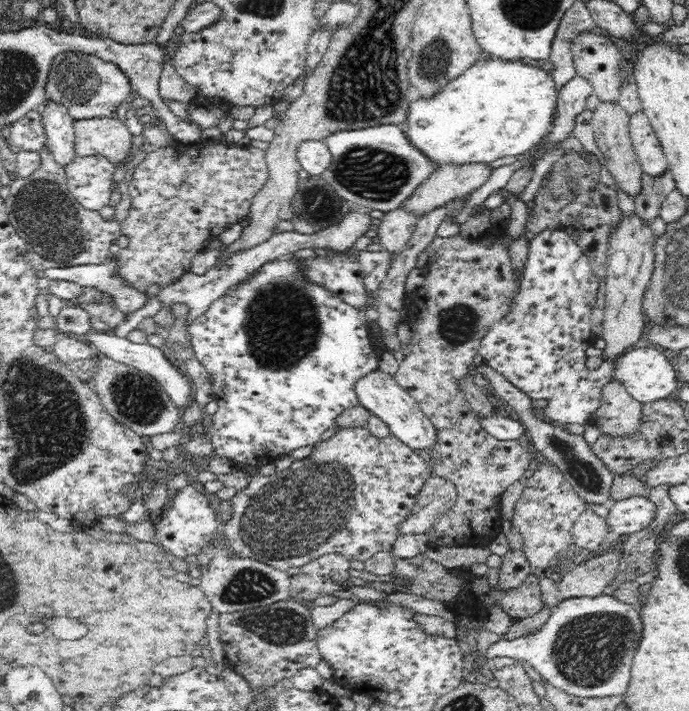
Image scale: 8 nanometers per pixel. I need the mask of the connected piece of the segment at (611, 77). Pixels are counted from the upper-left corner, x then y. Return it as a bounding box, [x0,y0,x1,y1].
[571,30,622,103]

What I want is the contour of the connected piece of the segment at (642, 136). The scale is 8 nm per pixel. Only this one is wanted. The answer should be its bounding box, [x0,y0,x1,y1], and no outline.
[629,110,669,177]

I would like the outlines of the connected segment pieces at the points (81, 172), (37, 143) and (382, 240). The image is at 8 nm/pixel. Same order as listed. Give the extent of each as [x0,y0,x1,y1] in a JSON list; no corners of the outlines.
[[65,155,115,210],[9,108,47,151],[376,206,418,256]]

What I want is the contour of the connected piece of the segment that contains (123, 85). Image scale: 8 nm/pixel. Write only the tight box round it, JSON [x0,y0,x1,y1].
[45,51,135,120]

